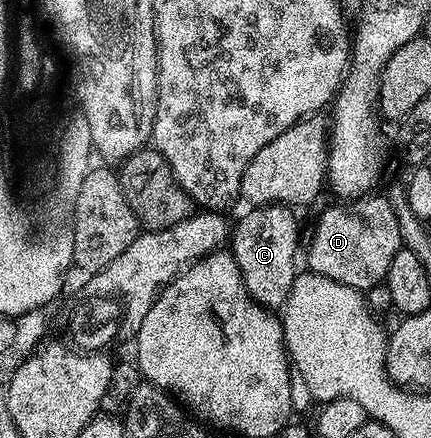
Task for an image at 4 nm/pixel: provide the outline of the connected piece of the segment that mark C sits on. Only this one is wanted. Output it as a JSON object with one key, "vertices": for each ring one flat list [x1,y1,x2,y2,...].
{"vertices":[[263,204,249,211,234,228,232,255,250,297,266,308,278,310,285,304,296,275,294,255,298,252,298,220,294,217,295,209,285,204]]}

